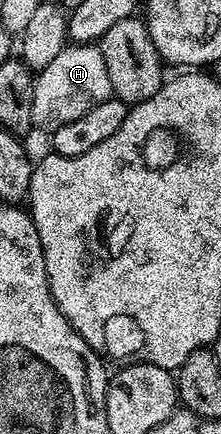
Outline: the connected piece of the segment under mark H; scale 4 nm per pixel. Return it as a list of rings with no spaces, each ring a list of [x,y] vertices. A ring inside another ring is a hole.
[[[67,45],[42,71],[36,72],[33,80],[33,100],[31,117],[33,127],[53,132],[75,117],[83,117],[87,109],[95,109],[113,95],[111,77],[107,77],[107,61],[97,45]]]

